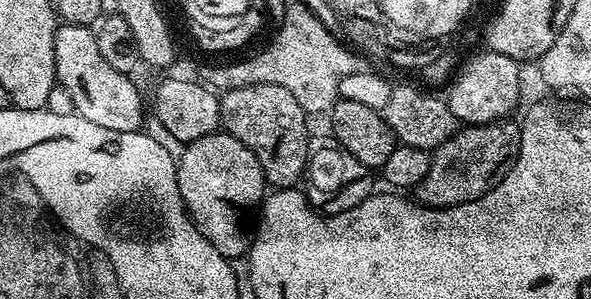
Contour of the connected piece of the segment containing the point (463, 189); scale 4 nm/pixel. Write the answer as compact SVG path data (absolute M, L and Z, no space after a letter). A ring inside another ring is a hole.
M512 121L487 122L481 126L465 125L457 129L456 135L442 143L432 154L430 172L426 172L426 180L422 180L422 184L415 188L414 194L420 205L445 210L448 206L478 200L502 184L506 172L514 168L522 148L520 122Z

